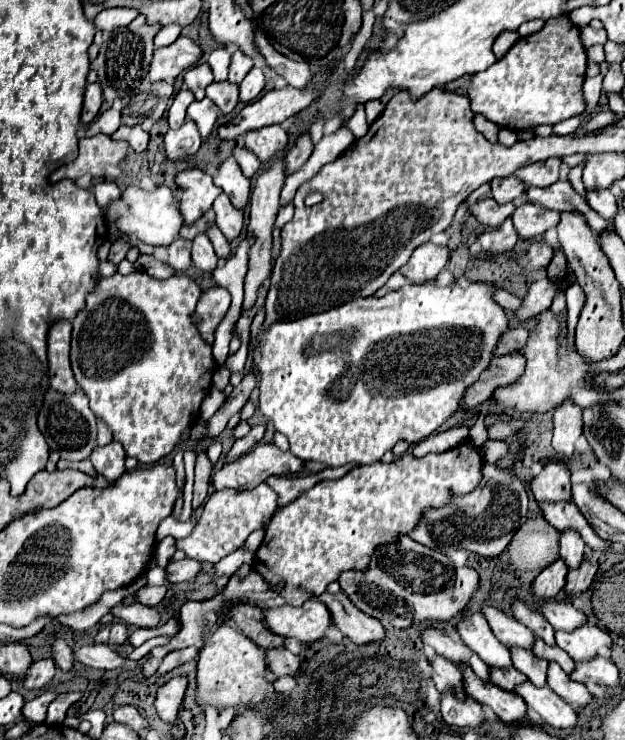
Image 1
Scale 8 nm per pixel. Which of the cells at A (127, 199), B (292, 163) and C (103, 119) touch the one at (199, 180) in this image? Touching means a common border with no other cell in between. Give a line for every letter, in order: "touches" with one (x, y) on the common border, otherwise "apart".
A: touches (180, 214)
B: apart
C: apart

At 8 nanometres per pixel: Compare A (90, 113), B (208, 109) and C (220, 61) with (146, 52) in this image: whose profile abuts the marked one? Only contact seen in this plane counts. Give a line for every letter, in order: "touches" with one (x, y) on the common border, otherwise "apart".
A: touches (101, 89)
B: apart
C: apart

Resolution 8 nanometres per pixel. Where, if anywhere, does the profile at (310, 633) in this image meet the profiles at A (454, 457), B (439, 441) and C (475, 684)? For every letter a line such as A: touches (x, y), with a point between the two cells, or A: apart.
A: touches (302, 602)
B: apart
C: apart

